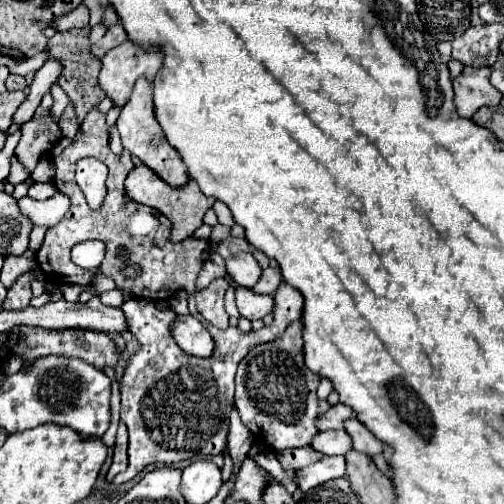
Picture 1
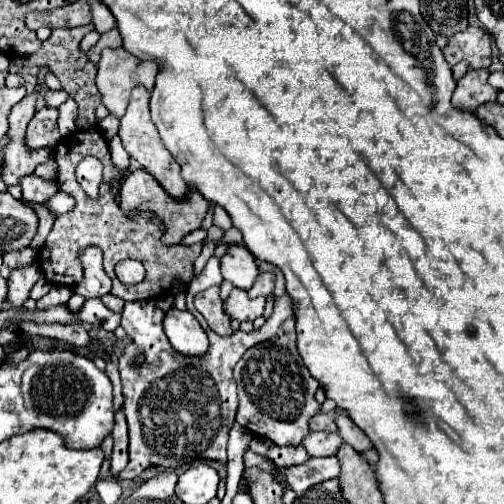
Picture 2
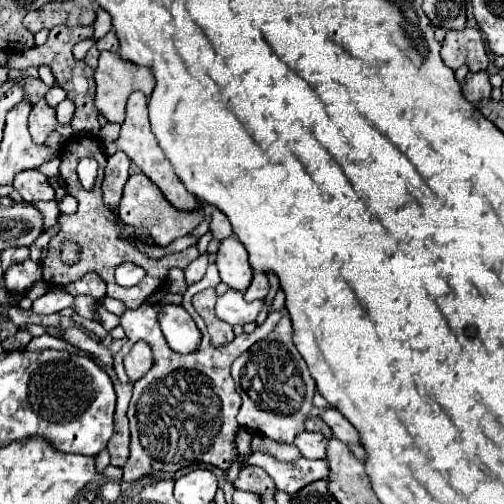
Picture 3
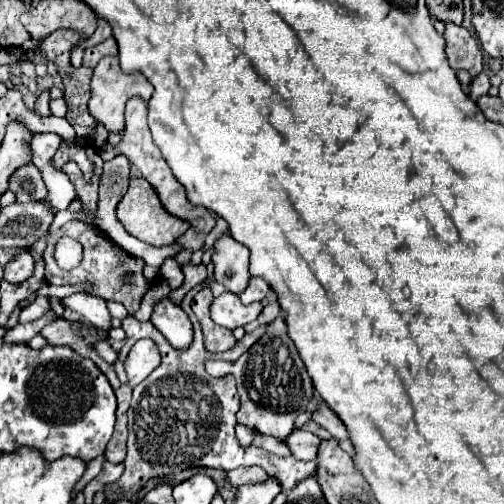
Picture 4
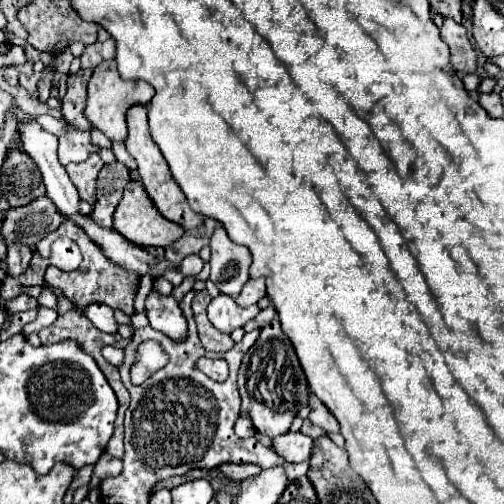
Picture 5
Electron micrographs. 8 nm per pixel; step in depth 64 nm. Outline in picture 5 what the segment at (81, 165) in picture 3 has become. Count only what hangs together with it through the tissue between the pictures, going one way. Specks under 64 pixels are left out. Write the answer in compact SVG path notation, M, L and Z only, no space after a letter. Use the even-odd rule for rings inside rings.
M70 126L66 136L60 136L58 158L60 158L60 164L64 167L71 162L84 162L92 153L98 151L99 147L90 142L90 132L80 132L80 130Z

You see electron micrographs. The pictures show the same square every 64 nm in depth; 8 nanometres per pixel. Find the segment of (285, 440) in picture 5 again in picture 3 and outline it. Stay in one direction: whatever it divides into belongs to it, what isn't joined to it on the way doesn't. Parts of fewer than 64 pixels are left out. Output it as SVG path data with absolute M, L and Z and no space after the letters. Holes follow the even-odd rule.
M302 432L302 436L296 436L296 446L300 448L304 458L326 458L330 438L322 436L320 432Z

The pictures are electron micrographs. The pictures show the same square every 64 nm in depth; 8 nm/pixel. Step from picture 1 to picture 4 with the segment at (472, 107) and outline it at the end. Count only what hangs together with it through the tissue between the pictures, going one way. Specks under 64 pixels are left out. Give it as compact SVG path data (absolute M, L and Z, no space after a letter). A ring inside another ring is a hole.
M478 74L474 80L472 80L472 84L470 84L470 98L472 100L478 100L480 96L484 96L484 94L488 94L488 90L490 90L490 78L488 78L488 74Z

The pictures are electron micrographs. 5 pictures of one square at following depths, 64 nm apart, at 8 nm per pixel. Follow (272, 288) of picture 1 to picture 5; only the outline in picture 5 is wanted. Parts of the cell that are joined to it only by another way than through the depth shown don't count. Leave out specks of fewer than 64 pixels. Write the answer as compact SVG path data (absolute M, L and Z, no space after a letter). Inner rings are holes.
M256 278L256 280L248 280L246 286L242 288L242 292L238 294L236 302L240 306L250 306L250 304L256 304L260 298L266 296L266 284L262 278Z

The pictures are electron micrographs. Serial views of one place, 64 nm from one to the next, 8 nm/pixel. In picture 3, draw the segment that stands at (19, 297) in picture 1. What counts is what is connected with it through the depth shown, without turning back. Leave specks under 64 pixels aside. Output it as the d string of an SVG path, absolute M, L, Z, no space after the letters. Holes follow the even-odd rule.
M26 260L22 264L14 264L4 272L4 286L14 294L22 296L22 292L30 290L32 284L42 279L40 264L34 260Z

